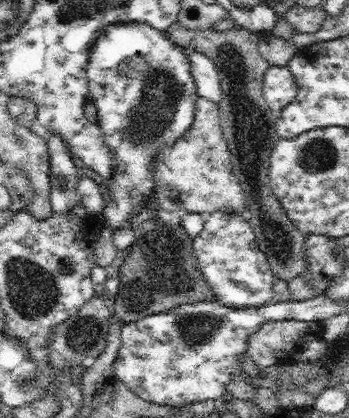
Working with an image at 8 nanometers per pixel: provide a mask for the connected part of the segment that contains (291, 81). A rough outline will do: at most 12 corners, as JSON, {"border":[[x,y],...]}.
{"border":[[270,65],[263,95],[278,116],[298,93],[288,65]]}

